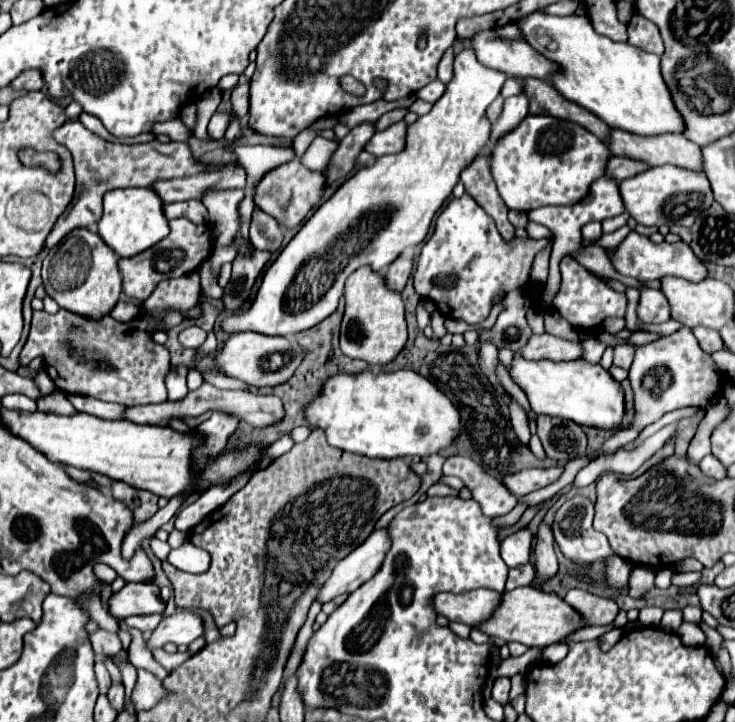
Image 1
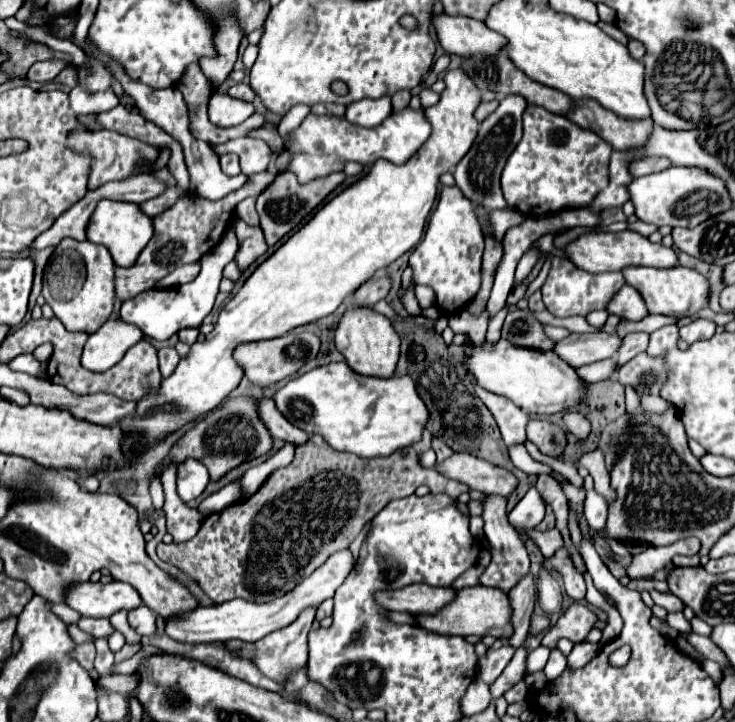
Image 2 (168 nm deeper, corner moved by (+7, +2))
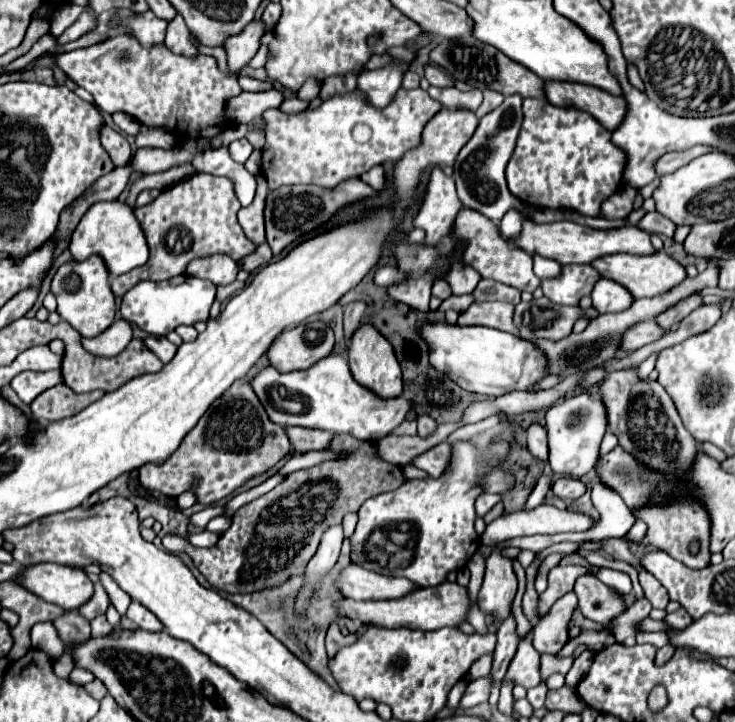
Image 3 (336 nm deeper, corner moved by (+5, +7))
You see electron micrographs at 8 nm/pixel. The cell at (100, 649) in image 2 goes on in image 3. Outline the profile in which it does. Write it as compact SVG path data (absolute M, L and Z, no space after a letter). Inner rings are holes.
M98 616L98 620L92 620L90 624L92 624L92 638L106 638L106 636L110 636L110 632L114 630L114 628L108 624L106 616Z

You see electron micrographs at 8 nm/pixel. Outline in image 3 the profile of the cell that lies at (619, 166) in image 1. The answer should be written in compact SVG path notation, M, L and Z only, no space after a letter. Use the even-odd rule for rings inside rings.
M692 148L692 150L686 150L686 152L668 152L668 154L664 154L662 158L656 160L654 170L656 170L658 176L670 174L670 172L678 170L680 166L688 164L692 158L698 158L698 156L706 154L708 150L710 150L710 148Z

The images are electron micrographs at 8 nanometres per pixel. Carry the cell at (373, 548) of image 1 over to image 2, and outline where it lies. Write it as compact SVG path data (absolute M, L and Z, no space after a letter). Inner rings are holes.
M348 549L338 551L328 557L328 561L316 569L310 577L306 577L292 593L286 593L284 597L276 597L268 603L252 603L244 599L232 599L224 601L220 605L210 605L210 607L198 607L192 613L184 613L180 617L174 617L166 623L166 633L182 643L210 643L210 641L230 641L230 639L240 639L246 643L256 643L260 637L266 637L268 633L282 629L290 625L302 609L310 605L320 605L322 601L334 597L334 591L344 583L344 579L350 575L354 567L354 557Z

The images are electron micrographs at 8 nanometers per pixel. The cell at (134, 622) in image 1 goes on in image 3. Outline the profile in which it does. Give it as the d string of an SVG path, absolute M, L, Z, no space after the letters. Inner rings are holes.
M134 600L130 604L126 618L132 620L138 628L142 628L146 632L160 632L162 630L162 622L148 608L142 608L142 604L138 604L138 600Z

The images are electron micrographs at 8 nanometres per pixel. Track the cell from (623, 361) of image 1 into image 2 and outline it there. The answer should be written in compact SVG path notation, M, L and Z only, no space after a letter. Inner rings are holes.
M644 331L628 333L628 335L624 337L624 343L622 343L622 347L620 347L620 351L618 351L618 357L616 357L618 365L624 365L624 363L628 363L632 357L636 357L638 353L646 351L648 341L650 341L650 335L644 333Z

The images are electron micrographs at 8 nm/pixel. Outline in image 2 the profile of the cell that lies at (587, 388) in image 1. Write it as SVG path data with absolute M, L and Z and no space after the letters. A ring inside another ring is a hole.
M506 339L474 345L470 355L464 355L462 365L466 367L466 371L472 373L472 377L482 389L510 399L514 405L518 405L530 415L554 415L576 409L584 395L584 385L576 377L574 369L560 357L556 357L554 351L520 349Z

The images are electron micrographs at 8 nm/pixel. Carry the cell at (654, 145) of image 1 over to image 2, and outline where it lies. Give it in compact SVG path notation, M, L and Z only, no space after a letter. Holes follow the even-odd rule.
M578 101L576 109L572 109L568 117L576 125L600 135L606 143L612 145L614 151L628 151L644 145L654 125L652 119L626 121L616 117L616 113L608 113L608 109L596 105L596 101Z

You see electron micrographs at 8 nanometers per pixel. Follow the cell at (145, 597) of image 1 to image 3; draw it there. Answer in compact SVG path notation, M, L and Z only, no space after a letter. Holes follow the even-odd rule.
M36 564L34 568L22 570L22 580L18 578L16 582L22 584L24 588L28 588L30 592L34 592L36 596L44 598L46 602L58 604L66 610L78 610L82 604L86 604L86 600L90 600L94 596L94 584L86 576L86 572L78 570L78 568L62 566L62 564Z

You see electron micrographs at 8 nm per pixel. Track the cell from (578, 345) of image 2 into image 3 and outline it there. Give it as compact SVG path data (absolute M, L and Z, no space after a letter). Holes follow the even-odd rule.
M648 320L648 322L638 322L638 324L630 326L630 328L624 332L618 350L622 350L622 352L634 352L634 350L638 350L640 346L658 340L662 334L664 334L664 332L662 332L654 322L650 322L650 320Z

